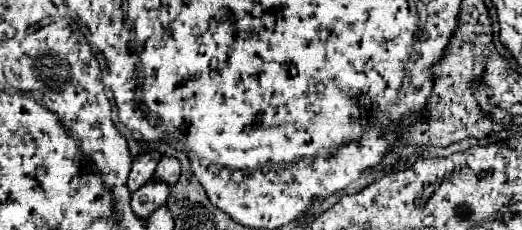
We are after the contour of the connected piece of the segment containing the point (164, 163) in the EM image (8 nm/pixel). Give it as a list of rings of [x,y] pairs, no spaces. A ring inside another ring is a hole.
[[[162,158],[156,172],[154,172],[154,182],[164,182],[168,186],[174,186],[180,178],[180,164],[176,158]]]

